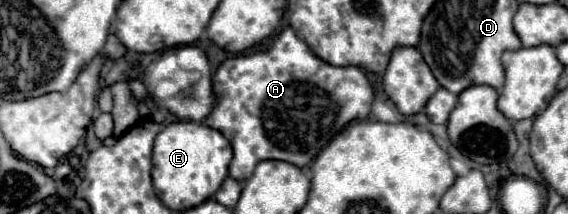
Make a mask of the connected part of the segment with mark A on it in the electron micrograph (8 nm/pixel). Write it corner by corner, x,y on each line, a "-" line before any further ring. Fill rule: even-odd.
291,27
281,29
267,51
257,51
251,55
237,55
225,59
213,77
215,107
207,115
205,123
221,131
231,147
233,161
229,165
229,175
237,181
245,181
255,171
255,165
265,159
287,161
297,167
309,165
317,153
353,119
367,119
373,103
373,87
359,67
333,67
323,59
315,57
307,43
295,35

